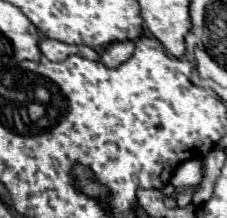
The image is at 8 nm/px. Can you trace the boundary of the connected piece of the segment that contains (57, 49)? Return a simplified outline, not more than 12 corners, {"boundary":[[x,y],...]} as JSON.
{"boundary":[[41,39],[39,51],[49,61],[63,61],[69,55],[99,59],[91,47],[67,45]]}

